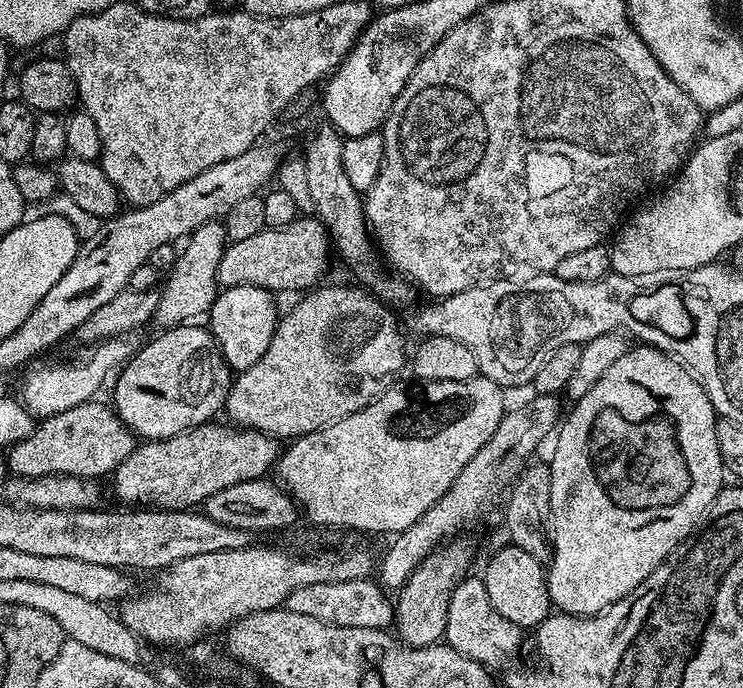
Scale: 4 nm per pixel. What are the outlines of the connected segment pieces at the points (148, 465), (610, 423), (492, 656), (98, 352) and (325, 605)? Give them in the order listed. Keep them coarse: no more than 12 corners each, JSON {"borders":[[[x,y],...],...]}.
{"borders":[[[209,422],[141,443],[124,506],[179,512],[259,480],[277,441]],[[629,347],[571,405],[548,599],[597,616],[726,484],[716,408]],[[479,575],[450,594],[443,643],[489,670],[520,652]],[[124,338],[37,363],[19,399],[36,418],[93,399],[133,355]],[[375,579],[314,582],[287,611],[347,628],[387,629],[389,593]]]}

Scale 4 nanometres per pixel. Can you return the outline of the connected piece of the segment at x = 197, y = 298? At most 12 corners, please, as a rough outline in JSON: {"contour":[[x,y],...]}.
{"contour":[[220,222],[183,241],[162,284],[157,329],[199,321],[218,295]]}

